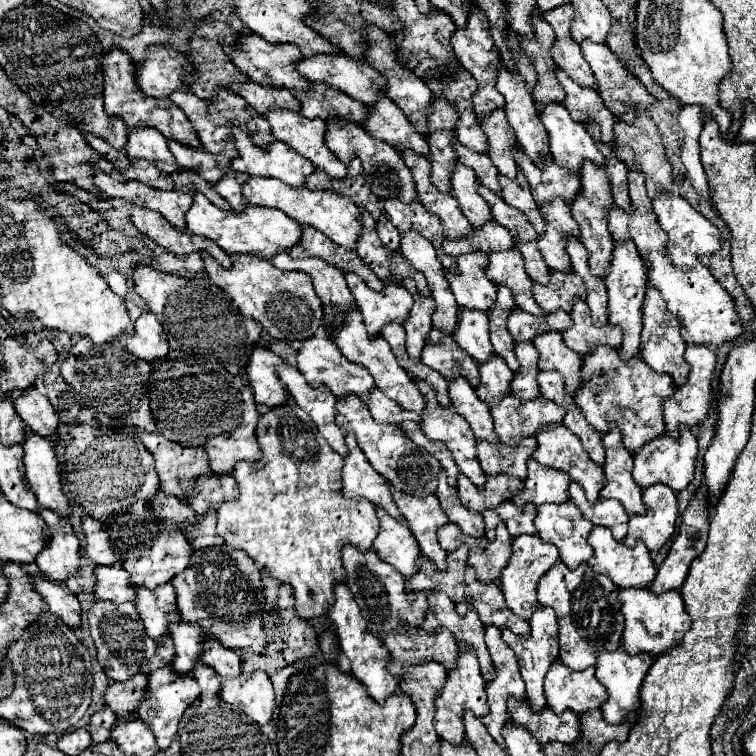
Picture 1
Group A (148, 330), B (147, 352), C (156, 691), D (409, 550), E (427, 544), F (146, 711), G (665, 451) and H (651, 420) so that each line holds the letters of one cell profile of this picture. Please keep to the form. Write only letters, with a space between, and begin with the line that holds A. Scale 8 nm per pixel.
A B
C F
D
E
G
H

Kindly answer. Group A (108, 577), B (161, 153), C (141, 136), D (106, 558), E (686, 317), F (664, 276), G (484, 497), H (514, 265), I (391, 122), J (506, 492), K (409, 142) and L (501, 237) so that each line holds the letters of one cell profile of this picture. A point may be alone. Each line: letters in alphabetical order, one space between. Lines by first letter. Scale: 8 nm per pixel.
A
B C
D
E F
G J
H
I K
L

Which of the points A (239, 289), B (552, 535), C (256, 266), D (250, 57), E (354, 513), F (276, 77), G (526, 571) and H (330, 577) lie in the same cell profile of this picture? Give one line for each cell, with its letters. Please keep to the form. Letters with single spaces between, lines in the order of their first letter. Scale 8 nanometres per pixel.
A C
B
D F
E H
G

